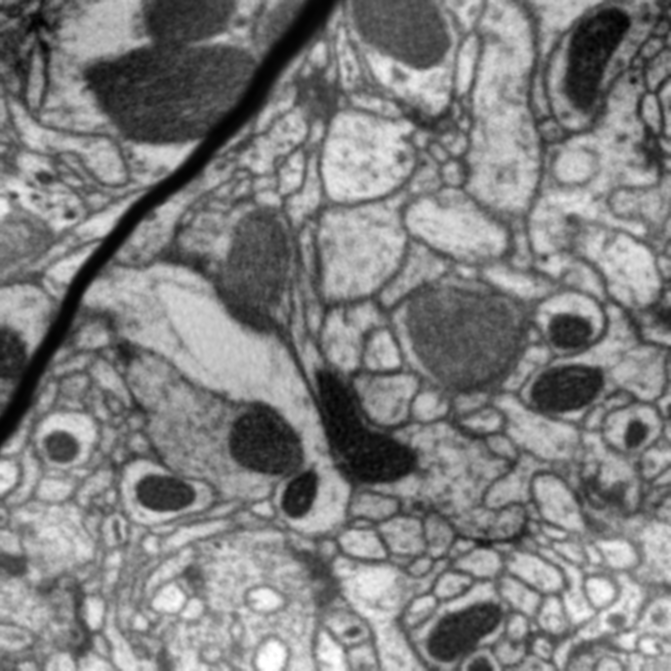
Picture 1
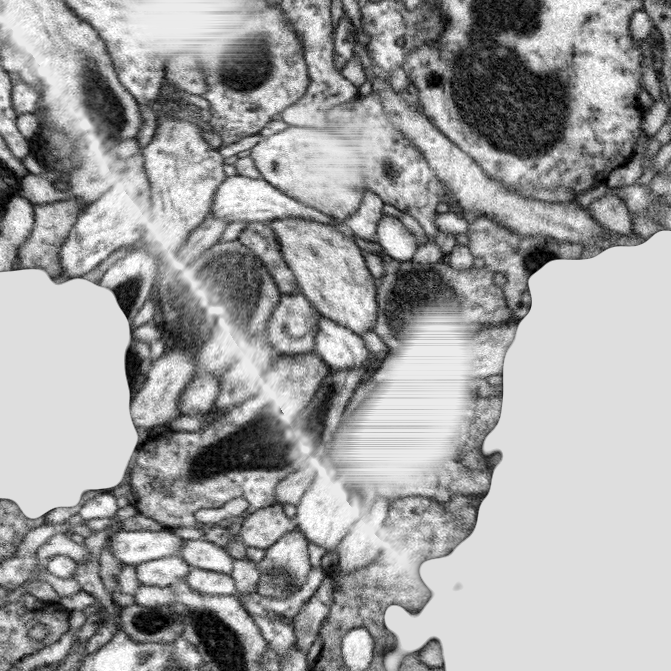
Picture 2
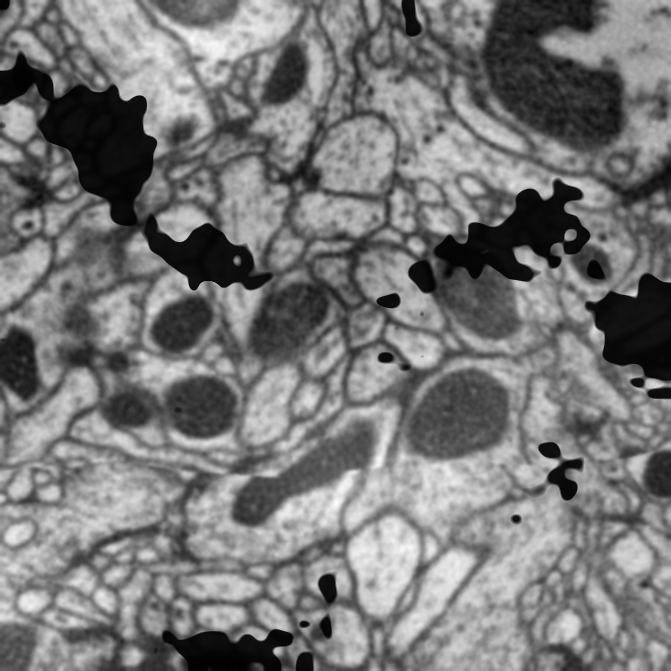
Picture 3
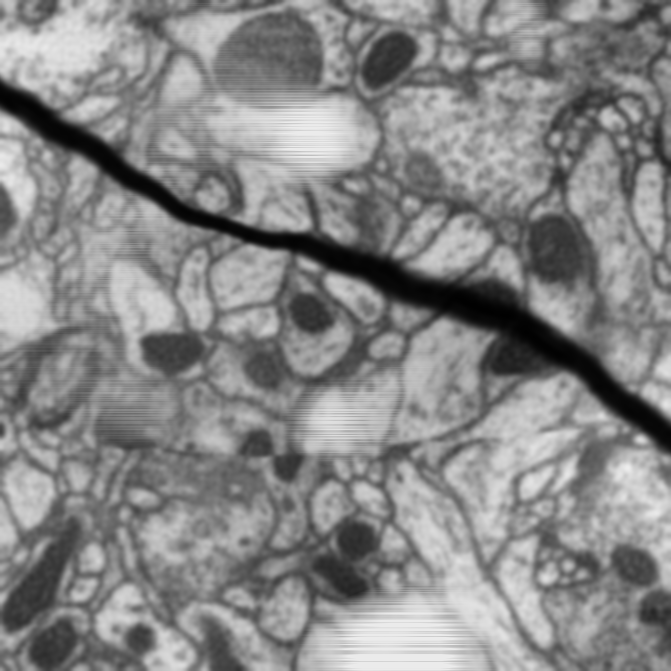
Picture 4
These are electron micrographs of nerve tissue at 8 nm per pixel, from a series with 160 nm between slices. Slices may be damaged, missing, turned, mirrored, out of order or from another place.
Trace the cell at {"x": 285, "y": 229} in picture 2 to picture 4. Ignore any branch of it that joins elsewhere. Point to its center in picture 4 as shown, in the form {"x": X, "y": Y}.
{"x": 255, "y": 275}

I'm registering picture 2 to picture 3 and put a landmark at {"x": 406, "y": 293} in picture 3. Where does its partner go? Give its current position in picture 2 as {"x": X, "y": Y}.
{"x": 356, "y": 303}

